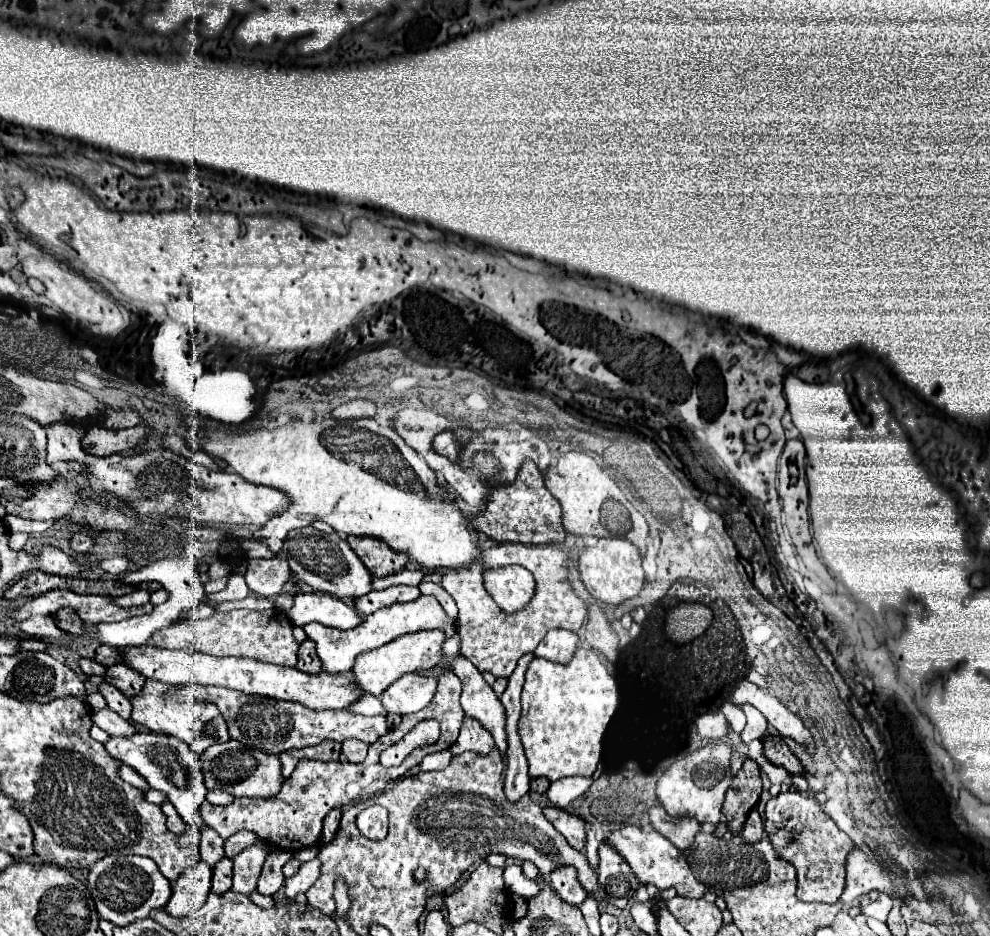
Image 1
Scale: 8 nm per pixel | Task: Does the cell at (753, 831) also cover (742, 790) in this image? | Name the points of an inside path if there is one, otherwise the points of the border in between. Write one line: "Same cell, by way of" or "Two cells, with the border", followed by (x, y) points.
Two cells, with the border (742, 830), (744, 823), (748, 818), (749, 812), (753, 808), (755, 808)

